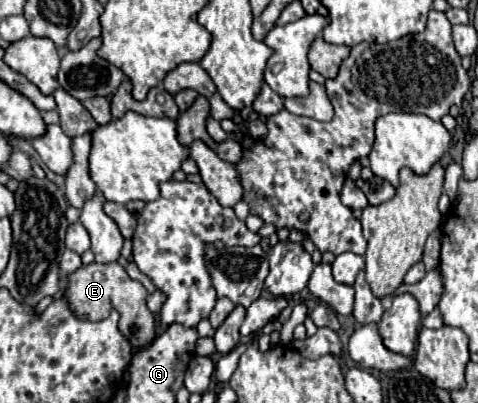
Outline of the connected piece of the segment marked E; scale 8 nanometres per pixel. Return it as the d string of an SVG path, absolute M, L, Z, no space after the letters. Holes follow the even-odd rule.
M117 261L107 263L107 265L91 263L85 267L79 267L75 273L69 275L69 279L71 281L69 281L69 289L67 289L65 297L69 299L71 309L75 311L77 317L89 319L89 321L99 321L99 319L105 319L111 313L111 309L117 310L122 315L124 323L122 333L130 341L133 355L137 355L143 347L149 347L155 341L155 337L157 337L155 335L155 317L145 305L149 291L139 281L131 279L127 275L125 267L121 267ZM115 303L122 304L122 306L116 306Z

